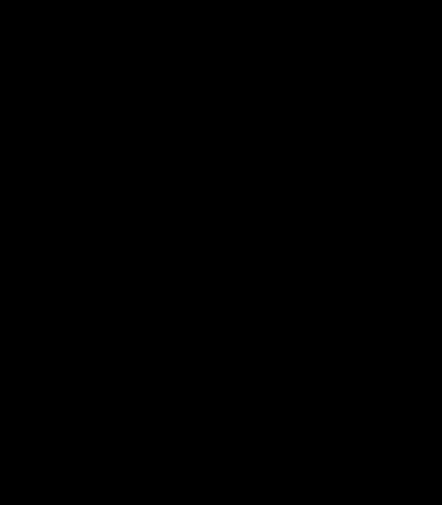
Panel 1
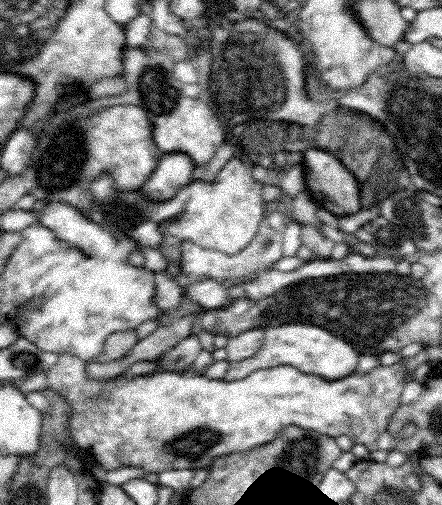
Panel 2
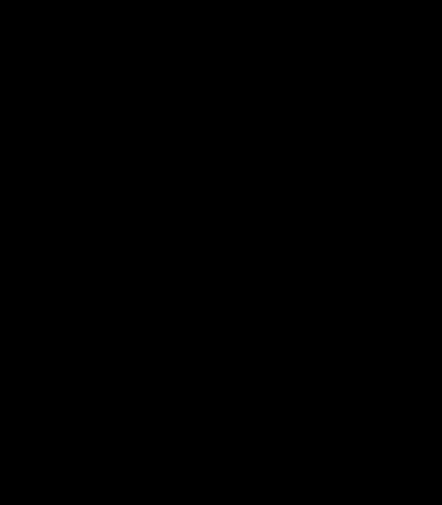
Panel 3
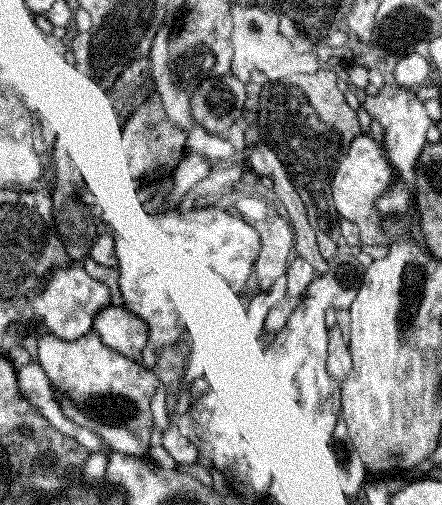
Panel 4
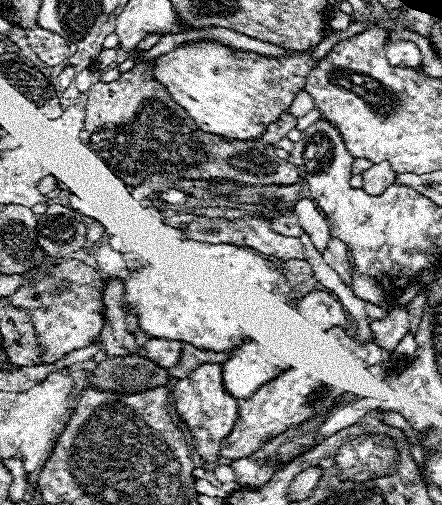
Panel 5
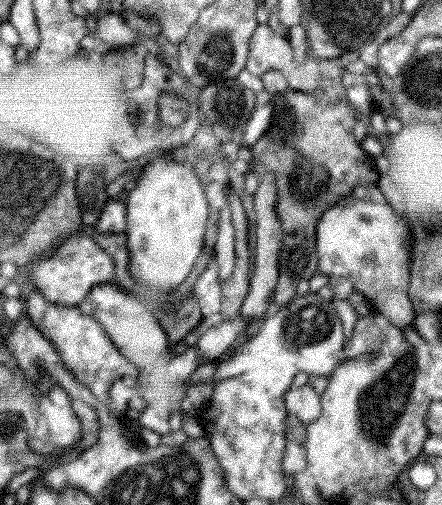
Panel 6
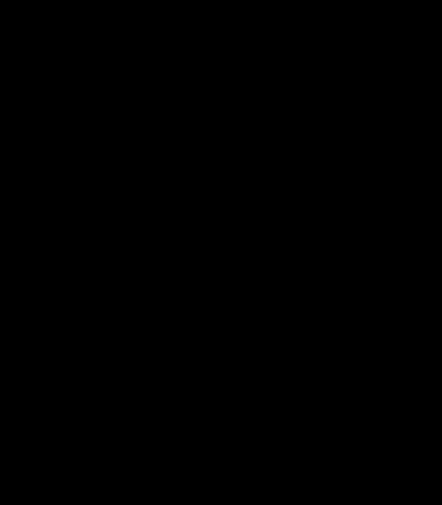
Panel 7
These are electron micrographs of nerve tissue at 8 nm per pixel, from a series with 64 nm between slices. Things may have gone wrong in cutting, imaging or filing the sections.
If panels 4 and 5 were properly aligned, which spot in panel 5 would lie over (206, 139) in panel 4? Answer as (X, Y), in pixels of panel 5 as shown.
(89, 248)

